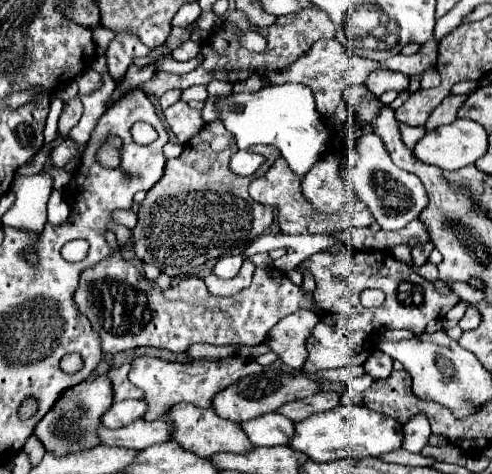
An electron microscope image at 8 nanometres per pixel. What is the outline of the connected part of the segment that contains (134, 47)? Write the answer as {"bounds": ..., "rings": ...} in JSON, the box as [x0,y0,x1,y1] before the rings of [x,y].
{"bounds":[105,33,151,79],"rings":[[[129,33],[115,35],[115,39],[111,41],[111,45],[105,53],[107,61],[111,61],[111,69],[109,69],[111,77],[121,79],[135,57],[147,57],[149,53],[151,53],[151,49],[141,43],[137,37],[129,35]]]}

